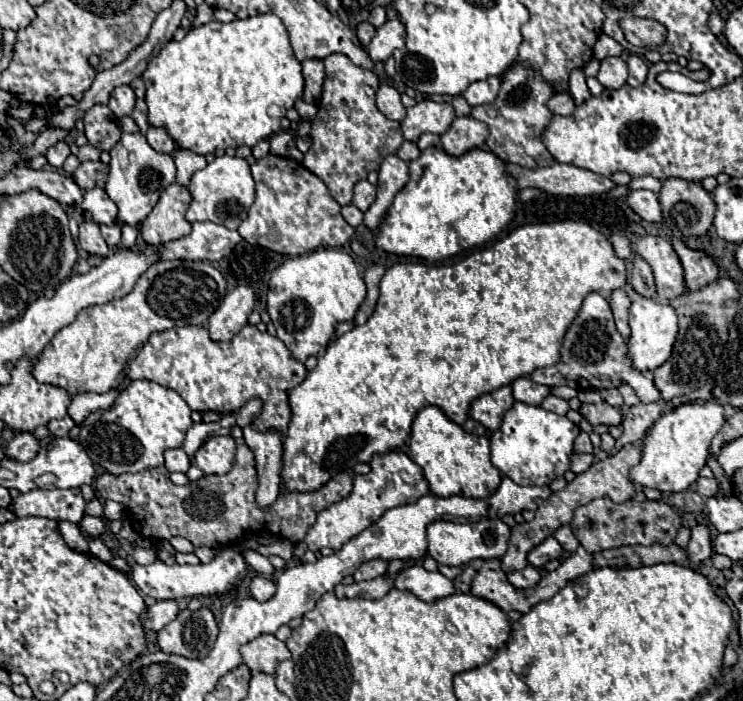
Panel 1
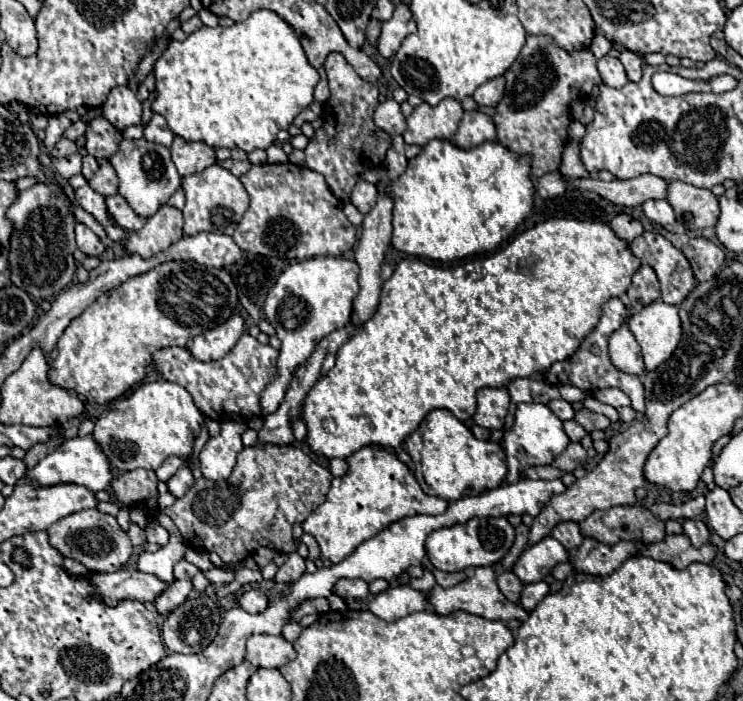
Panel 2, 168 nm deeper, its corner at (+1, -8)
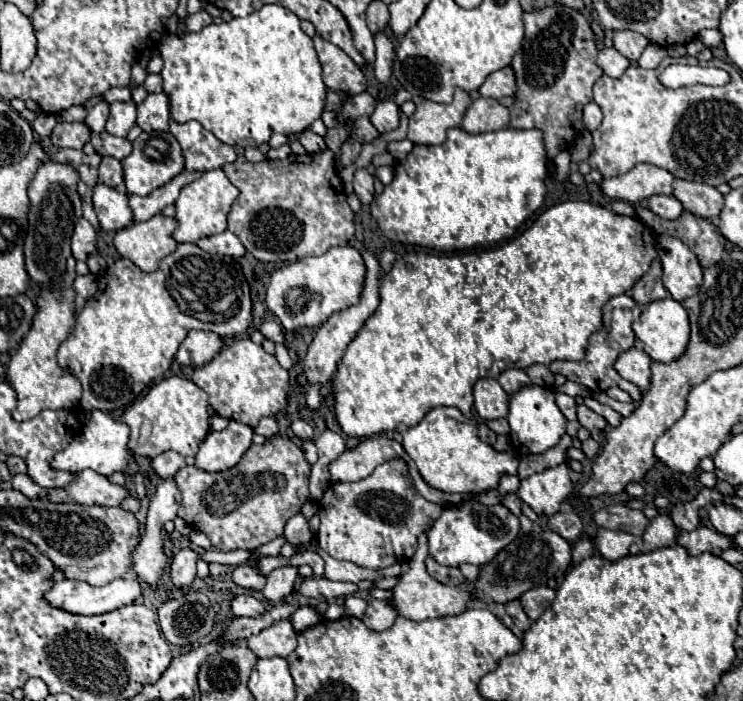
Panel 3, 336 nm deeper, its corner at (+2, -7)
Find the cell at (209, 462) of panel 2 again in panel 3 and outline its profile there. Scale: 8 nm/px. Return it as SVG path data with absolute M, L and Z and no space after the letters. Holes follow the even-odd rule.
M230 421L224 431L210 431L196 453L196 467L202 471L226 471L234 467L252 445L252 427Z

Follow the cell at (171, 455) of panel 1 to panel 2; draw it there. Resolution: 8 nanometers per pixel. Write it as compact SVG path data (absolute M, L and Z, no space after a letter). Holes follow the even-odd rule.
M169 456L169 458L155 470L155 474L157 474L159 480L167 482L169 478L173 478L173 474L175 474L181 466L183 466L183 460L181 460L179 456Z

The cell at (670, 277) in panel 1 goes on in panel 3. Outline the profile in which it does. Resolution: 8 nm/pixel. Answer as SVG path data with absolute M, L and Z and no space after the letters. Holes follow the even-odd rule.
M662 235L658 239L658 257L662 261L664 287L676 301L684 301L700 291L702 267L698 257L680 239Z

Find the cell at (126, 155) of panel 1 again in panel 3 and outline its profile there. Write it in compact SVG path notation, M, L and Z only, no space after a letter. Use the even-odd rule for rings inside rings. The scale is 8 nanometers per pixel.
M160 131L160 133L142 133L134 141L132 153L122 161L124 165L124 181L126 189L132 195L148 195L154 189L166 185L172 177L176 177L184 169L184 155L180 149L180 143L170 131Z

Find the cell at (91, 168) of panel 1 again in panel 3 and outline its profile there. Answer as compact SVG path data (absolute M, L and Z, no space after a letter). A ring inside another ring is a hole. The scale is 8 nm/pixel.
M102 157L100 163L100 183L110 187L122 187L124 185L124 169L122 161L116 157Z

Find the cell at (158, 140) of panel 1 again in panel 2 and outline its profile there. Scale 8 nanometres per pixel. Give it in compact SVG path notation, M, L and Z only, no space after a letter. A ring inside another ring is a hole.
M153 114L153 120L143 128L143 132L145 132L145 140L155 142L155 144L163 144L165 148L171 148L171 142L175 138L175 134L169 130L165 118L159 114Z

